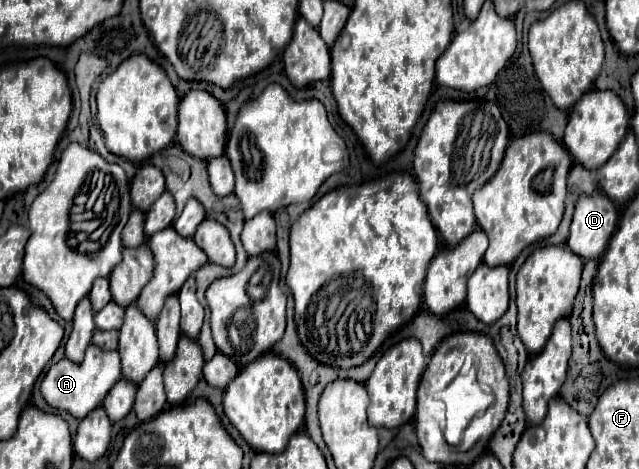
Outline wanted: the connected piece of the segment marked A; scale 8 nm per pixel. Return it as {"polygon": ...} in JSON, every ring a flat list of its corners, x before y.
{"polygon":[[89,346,85,352,85,358,81,364,75,364,67,358,63,358,61,362,57,362,55,366,49,368,49,372,45,374,43,382,41,382,41,392,45,396,45,400,51,406,63,408,67,412,71,412,75,418,87,416,87,412,91,412,93,408,101,406,105,394,113,388,113,384,121,378,121,360,119,360,119,352,111,350,105,352,97,346]]}

